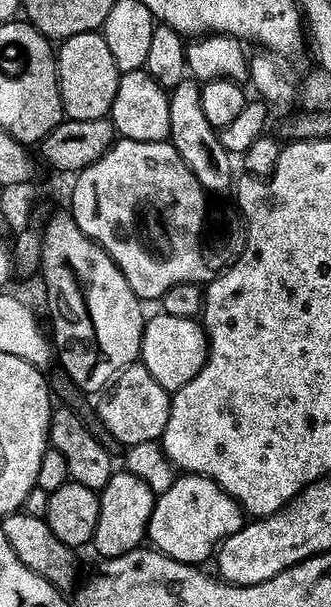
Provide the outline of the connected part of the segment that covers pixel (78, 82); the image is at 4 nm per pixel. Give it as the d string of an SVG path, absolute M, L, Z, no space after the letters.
M85 31L61 40L56 51L58 61L58 88L62 110L67 119L104 119L116 97L120 74L116 61L112 61L104 37L98 31Z

